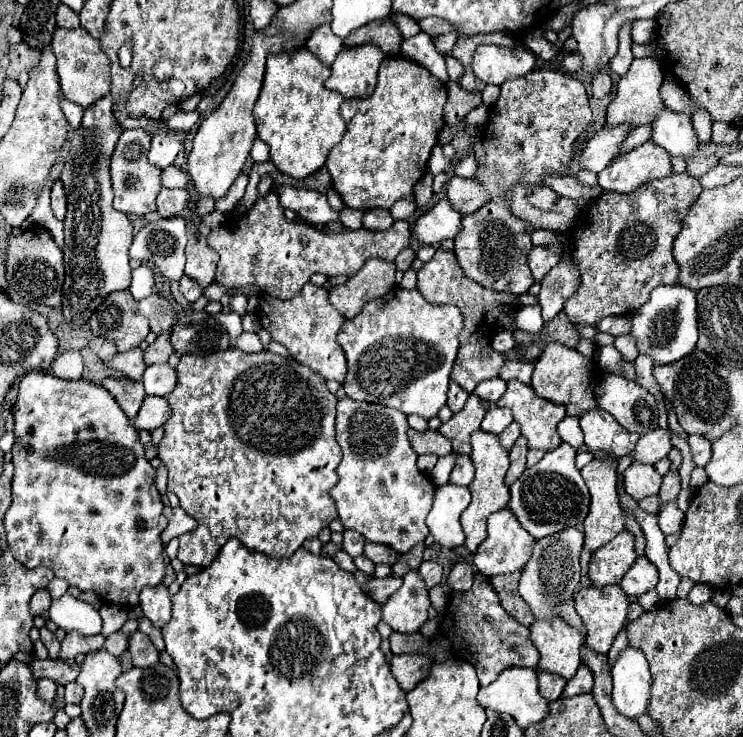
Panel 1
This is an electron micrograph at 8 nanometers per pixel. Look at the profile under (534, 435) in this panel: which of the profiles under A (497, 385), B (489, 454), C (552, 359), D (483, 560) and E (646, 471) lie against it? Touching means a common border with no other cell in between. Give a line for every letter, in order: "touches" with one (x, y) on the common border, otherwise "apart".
A: touches (503, 393)
B: apart
C: touches (547, 399)
D: apart
E: apart

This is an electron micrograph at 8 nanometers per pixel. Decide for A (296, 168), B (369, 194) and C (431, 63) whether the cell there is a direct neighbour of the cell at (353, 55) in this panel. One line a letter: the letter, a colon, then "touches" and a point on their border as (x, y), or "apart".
A: touches (330, 88)
B: touches (375, 85)
C: apart

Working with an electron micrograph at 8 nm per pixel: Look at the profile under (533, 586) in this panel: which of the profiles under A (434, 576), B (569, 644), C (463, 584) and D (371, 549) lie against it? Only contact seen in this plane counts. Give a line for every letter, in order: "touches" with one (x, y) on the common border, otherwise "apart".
A: apart
B: touches (546, 620)
C: apart
D: apart

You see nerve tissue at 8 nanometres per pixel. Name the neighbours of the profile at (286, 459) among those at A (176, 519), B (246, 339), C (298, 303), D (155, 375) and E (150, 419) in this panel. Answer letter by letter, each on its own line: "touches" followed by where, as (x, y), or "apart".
A: touches (192, 517)
B: touches (248, 352)
C: touches (308, 367)
D: touches (176, 382)
E: touches (171, 410)

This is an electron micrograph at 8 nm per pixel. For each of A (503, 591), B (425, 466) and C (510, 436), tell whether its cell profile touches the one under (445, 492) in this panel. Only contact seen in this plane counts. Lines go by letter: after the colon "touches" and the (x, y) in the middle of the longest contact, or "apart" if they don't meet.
A: apart
B: apart
C: apart

